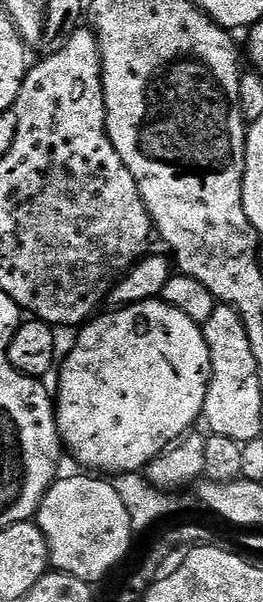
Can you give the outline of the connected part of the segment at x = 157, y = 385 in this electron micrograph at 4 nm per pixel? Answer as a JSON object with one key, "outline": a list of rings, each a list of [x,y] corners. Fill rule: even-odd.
{"outline":[[[160,298],[144,300],[138,304],[127,304],[118,307],[116,310],[109,311],[113,312],[107,313],[106,316],[98,315],[96,318],[90,319],[76,333],[76,335],[78,334],[77,341],[74,342],[73,349],[69,352],[69,357],[66,360],[64,357],[60,361],[59,372],[61,368],[61,377],[57,380],[57,392],[55,388],[57,429],[61,435],[61,443],[67,449],[68,455],[70,452],[85,467],[82,469],[92,470],[97,474],[109,474],[105,472],[140,473],[165,447],[186,435],[196,425],[193,424],[196,420],[200,421],[202,419],[207,390],[209,389],[209,380],[213,376],[211,354],[205,341],[202,325],[191,322],[191,318],[187,318],[187,314],[179,314],[179,310],[175,310]]]}

